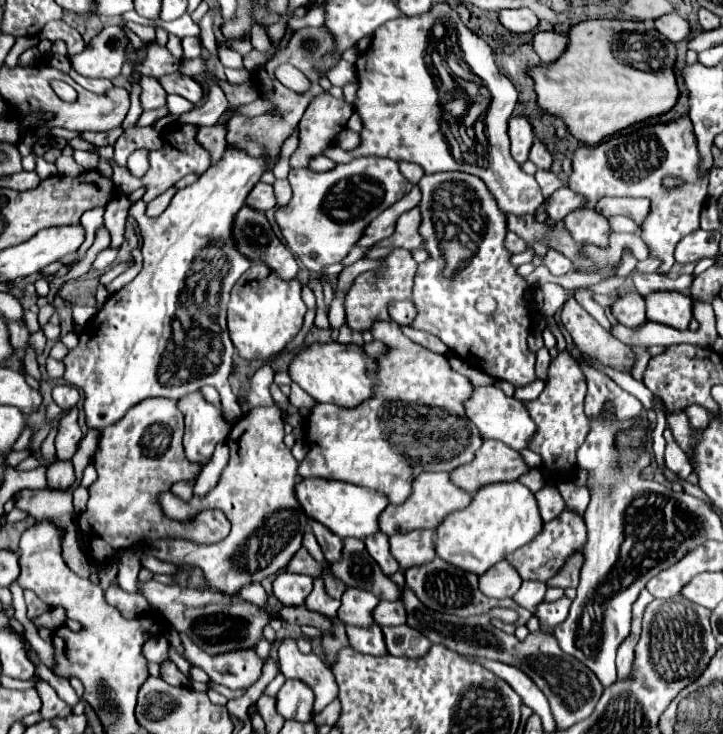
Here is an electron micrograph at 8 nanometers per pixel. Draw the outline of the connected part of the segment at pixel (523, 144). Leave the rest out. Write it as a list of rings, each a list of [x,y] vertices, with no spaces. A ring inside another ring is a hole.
[[[514,116],[508,122],[508,136],[510,136],[510,154],[518,164],[524,164],[528,160],[528,150],[534,140],[532,124],[522,116]]]

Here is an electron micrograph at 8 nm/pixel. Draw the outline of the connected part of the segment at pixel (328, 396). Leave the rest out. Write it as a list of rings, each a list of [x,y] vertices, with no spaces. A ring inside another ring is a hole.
[[[312,342],[300,348],[288,366],[292,382],[306,390],[316,402],[328,402],[346,408],[358,406],[358,402],[364,402],[370,396],[374,384],[374,370],[374,358],[368,358],[360,346],[338,342]]]

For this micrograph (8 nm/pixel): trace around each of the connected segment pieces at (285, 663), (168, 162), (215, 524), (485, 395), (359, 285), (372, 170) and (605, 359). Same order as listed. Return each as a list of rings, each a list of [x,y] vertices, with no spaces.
[[[284,640],[278,650],[280,672],[286,678],[300,680],[314,690],[314,710],[312,714],[322,712],[336,696],[338,686],[332,670],[316,654],[300,654],[294,640]]]
[[[174,124],[168,126],[162,134],[162,148],[158,150],[150,150],[148,154],[148,160],[150,160],[150,168],[146,172],[144,178],[136,178],[130,174],[128,168],[120,168],[113,159],[113,146],[96,147],[99,156],[108,158],[112,166],[113,175],[112,180],[115,186],[124,194],[130,194],[139,187],[144,186],[146,188],[146,194],[144,194],[144,202],[149,203],[154,200],[156,196],[160,196],[162,192],[166,192],[172,184],[176,184],[180,178],[184,178],[186,174],[202,174],[202,170],[207,170],[211,165],[211,154],[202,146],[196,142],[196,134],[198,134],[198,126],[194,124]]]
[[[146,398],[146,402],[132,406],[122,420],[106,426],[92,460],[98,468],[98,480],[88,488],[88,508],[78,518],[78,528],[88,544],[86,552],[92,558],[104,560],[120,548],[162,536],[180,536],[198,544],[212,544],[226,538],[230,522],[220,510],[202,512],[198,520],[188,524],[172,522],[162,512],[160,494],[178,480],[196,478],[198,472],[198,466],[186,462],[182,434],[184,414],[178,410],[178,400],[172,398]]]
[[[476,386],[472,396],[464,400],[464,410],[466,410],[466,416],[478,426],[482,438],[500,440],[514,450],[526,448],[526,442],[534,434],[534,422],[524,410],[524,404],[518,402],[516,398],[506,396],[498,386]]]
[[[398,248],[390,256],[386,256],[386,272],[388,274],[382,274],[382,278],[370,278],[370,274],[362,274],[362,278],[358,278],[358,282],[354,282],[354,286],[350,288],[350,294],[346,296],[346,324],[350,330],[366,332],[374,322],[390,322],[388,302],[412,296],[416,262],[412,260],[408,250]]]
[[[360,156],[352,162],[336,164],[326,172],[292,168],[288,182],[294,196],[286,206],[278,208],[276,222],[282,228],[286,246],[316,278],[322,278],[322,268],[342,262],[362,238],[368,224],[412,190],[412,184],[400,174],[398,164],[380,156]]]
[[[570,298],[562,308],[562,324],[582,352],[618,372],[632,370],[636,362],[632,348],[606,332],[594,318],[590,318],[590,314],[586,314],[586,310],[574,298]]]

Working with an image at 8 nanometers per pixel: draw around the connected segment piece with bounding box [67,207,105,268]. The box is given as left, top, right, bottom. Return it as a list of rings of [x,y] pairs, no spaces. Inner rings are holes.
[[[98,207],[96,209],[87,210],[81,216],[80,222],[86,230],[86,238],[85,241],[80,246],[80,248],[78,249],[79,259],[73,262],[72,264],[67,265],[70,268],[79,263],[83,259],[83,256],[94,242],[96,230],[100,226],[104,226],[103,220],[104,212],[105,212],[104,207]]]

